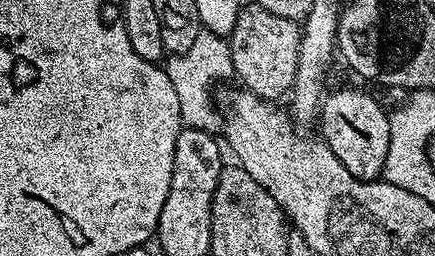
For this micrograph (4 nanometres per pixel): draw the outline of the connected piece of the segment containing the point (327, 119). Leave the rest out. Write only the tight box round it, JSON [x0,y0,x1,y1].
[320,91,390,181]

